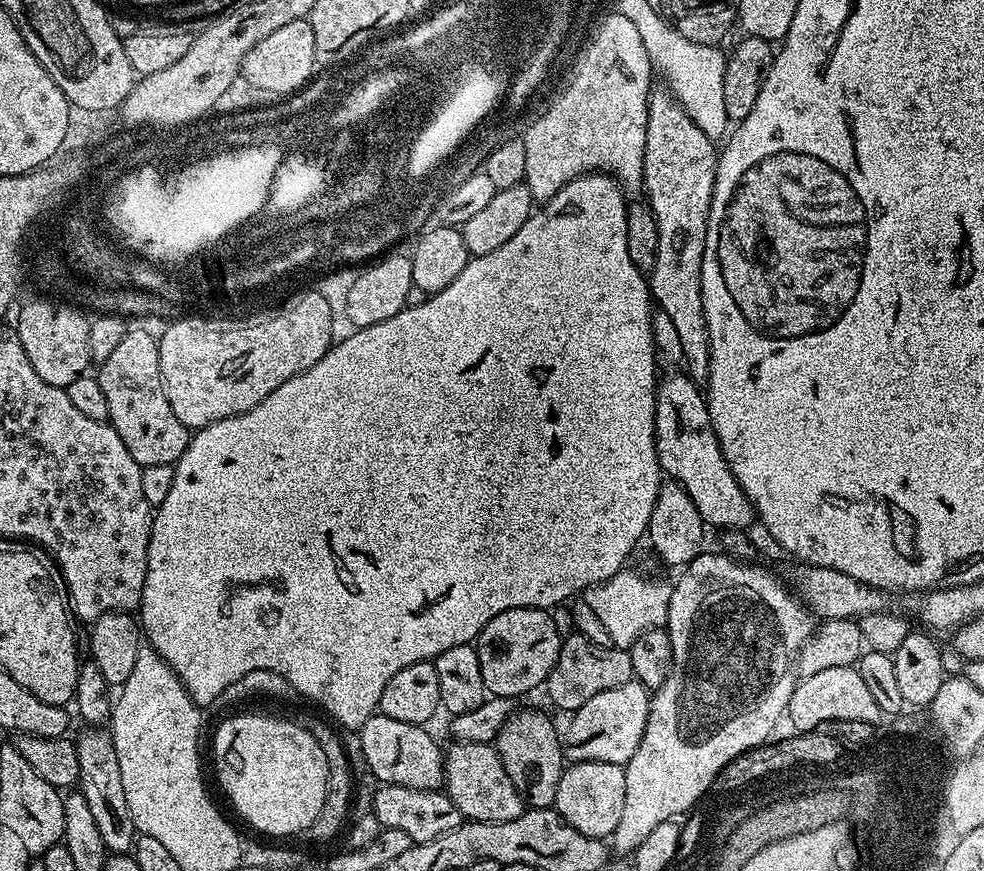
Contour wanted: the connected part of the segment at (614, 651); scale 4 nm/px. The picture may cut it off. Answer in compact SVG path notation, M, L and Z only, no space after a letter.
M573 634L563 637L560 653L546 681L546 689L553 706L561 708L565 714L571 714L590 702L594 694L602 694L602 690L614 690L633 678L627 651L615 646L603 648L590 642L589 638Z

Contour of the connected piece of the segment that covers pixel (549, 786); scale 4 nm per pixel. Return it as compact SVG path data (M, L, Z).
M513 711L510 719L494 741L496 753L510 774L510 782L519 790L525 805L534 808L551 808L556 803L558 782L566 767L561 733L556 733L552 720L544 712Z

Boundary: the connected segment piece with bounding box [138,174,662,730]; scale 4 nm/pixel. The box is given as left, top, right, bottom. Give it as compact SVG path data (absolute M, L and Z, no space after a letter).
M589 174L571 180L553 200L547 201L541 210L533 211L532 217L506 242L506 246L498 246L491 254L473 256L468 265L446 286L446 290L429 295L422 306L405 308L394 318L386 318L386 322L378 322L374 326L357 328L349 331L344 341L333 343L320 361L310 370L290 378L290 382L282 382L274 394L266 394L258 406L246 410L237 416L222 418L210 426L199 429L189 439L182 458L174 465L174 483L166 493L166 502L155 509L152 518L152 533L148 547L148 569L146 582L142 586L142 598L138 609L138 623L145 641L174 670L174 674L184 684L185 690L192 696L198 706L215 705L217 698L244 674L252 670L273 671L282 675L297 689L301 697L313 700L320 708L329 712L327 715L341 729L358 730L371 716L377 715L382 690L398 670L406 670L406 666L417 664L423 660L432 662L446 650L454 646L472 644L480 631L490 622L490 618L498 618L511 608L543 608L551 610L565 602L571 601L577 594L583 594L588 587L606 582L626 568L628 555L636 548L639 540L645 539L650 514L654 514L654 502L658 498L658 490L662 483L660 459L656 453L656 386L658 371L655 364L654 338L651 336L651 318L654 301L647 279L640 277L632 256L628 253L628 208L624 205L625 193L619 184L607 174Z

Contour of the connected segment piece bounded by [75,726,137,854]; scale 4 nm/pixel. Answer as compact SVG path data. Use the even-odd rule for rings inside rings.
M88 726L83 730L80 740L75 741L80 771L78 790L86 798L86 806L90 806L90 815L109 853L131 853L137 830L130 818L130 806L126 806L126 790L122 786L122 770L118 770L118 750L114 750L112 733L100 726Z

